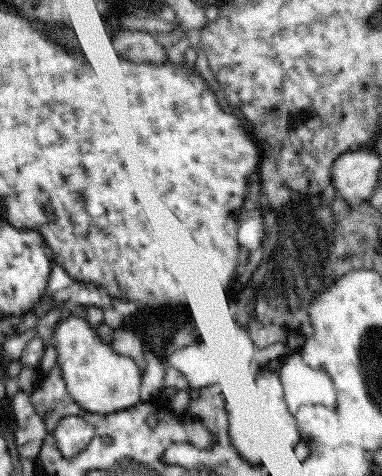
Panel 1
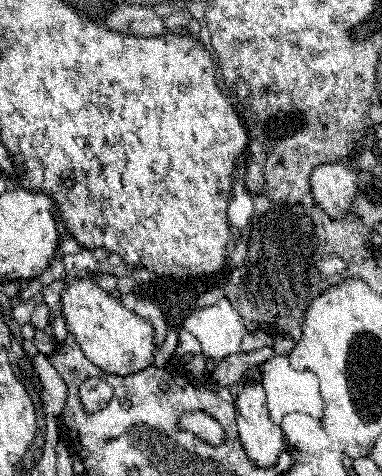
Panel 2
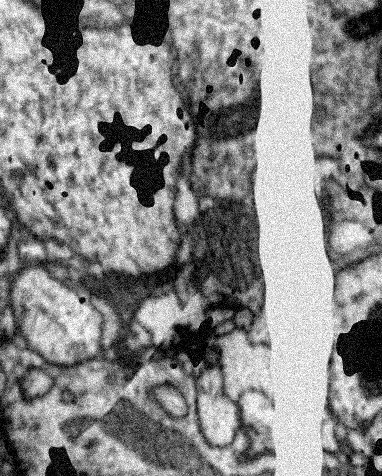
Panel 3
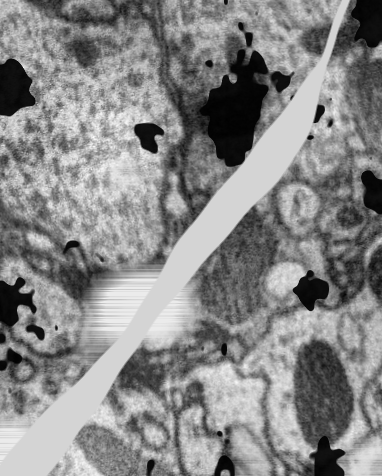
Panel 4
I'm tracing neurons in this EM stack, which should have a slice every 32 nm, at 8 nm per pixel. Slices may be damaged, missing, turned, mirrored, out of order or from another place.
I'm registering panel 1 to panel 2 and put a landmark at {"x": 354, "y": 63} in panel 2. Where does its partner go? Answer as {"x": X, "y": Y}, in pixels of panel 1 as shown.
{"x": 370, "y": 51}

